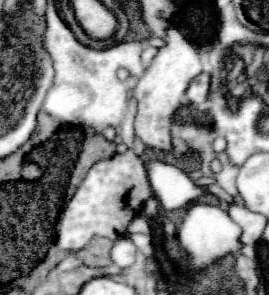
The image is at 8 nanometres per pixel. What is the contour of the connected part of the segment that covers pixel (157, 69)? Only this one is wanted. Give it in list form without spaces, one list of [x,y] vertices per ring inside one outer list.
[[[175,25],[167,27],[165,45],[159,49],[153,65],[143,73],[143,77],[135,85],[135,97],[139,103],[139,111],[135,119],[135,133],[147,147],[171,151],[169,127],[173,125],[173,113],[181,107],[187,85],[201,71],[203,71],[203,65],[201,65],[197,47],[185,37],[185,33],[179,27]]]

